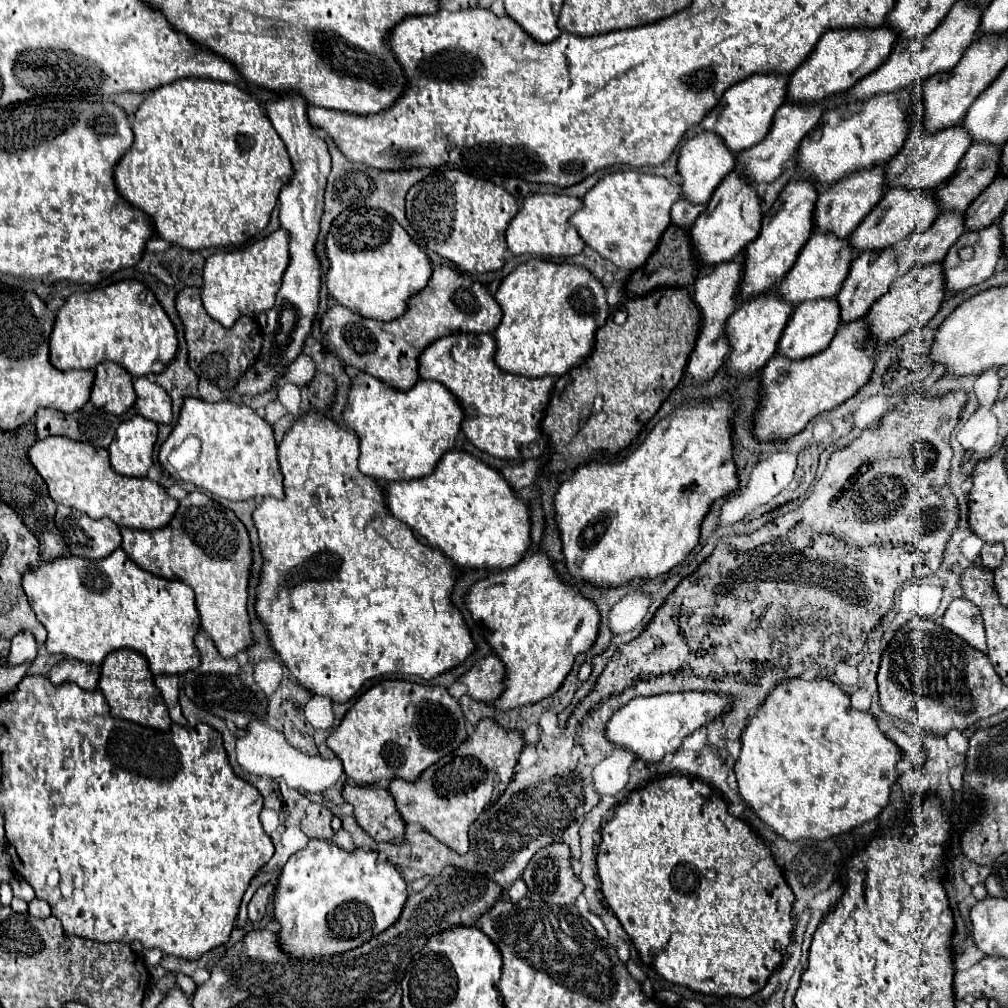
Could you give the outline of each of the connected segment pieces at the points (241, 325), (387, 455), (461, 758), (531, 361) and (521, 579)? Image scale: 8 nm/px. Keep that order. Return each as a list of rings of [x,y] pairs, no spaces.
[[[184,288],[176,296],[176,310],[184,324],[184,338],[188,346],[188,366],[198,378],[206,378],[220,390],[230,390],[238,386],[238,380],[252,368],[262,350],[262,332],[254,318],[242,316],[232,328],[222,328],[214,322],[200,300],[196,288]]]
[[[358,374],[352,380],[348,406],[342,412],[346,426],[360,438],[360,472],[386,482],[428,476],[440,456],[454,448],[462,418],[458,400],[434,380],[418,380],[410,390],[398,392],[370,374]]]
[[[484,718],[466,742],[450,756],[444,756],[430,768],[426,768],[418,780],[406,782],[402,778],[392,778],[388,792],[396,800],[396,808],[406,824],[420,824],[422,830],[438,838],[442,844],[464,854],[470,846],[468,828],[486,810],[498,800],[498,790],[502,782],[502,792],[514,774],[516,754],[522,752],[522,734],[506,732],[494,720]]]
[[[540,258],[516,266],[494,296],[502,308],[502,320],[494,330],[498,368],[528,378],[566,374],[590,354],[594,332],[608,318],[604,294],[602,284],[582,266],[554,264]]]
[[[540,552],[524,554],[518,564],[478,580],[466,592],[464,604],[472,620],[488,631],[488,644],[506,668],[504,690],[490,702],[502,712],[554,694],[570,672],[574,656],[586,652],[598,634],[600,614],[594,604],[558,580],[552,562]]]

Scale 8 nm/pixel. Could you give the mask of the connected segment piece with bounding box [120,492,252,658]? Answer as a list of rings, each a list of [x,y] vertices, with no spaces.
[[[190,492],[180,500],[168,526],[150,532],[120,528],[120,534],[122,550],[142,570],[166,580],[180,580],[194,590],[202,630],[212,638],[224,658],[232,658],[252,644],[246,612],[248,570],[252,564],[250,538],[232,510],[202,492]]]

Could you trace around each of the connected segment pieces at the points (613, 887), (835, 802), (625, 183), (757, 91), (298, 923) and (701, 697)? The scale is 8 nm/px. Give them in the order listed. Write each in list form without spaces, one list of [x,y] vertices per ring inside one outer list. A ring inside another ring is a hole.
[[[664,776],[640,790],[634,790],[630,794],[630,798],[620,804],[612,816],[612,820],[608,820],[602,828],[602,842],[600,842],[600,852],[598,852],[598,876],[602,882],[602,894],[604,900],[608,902],[610,910],[616,914],[616,918],[620,920],[622,928],[628,932],[632,944],[636,946],[640,958],[644,964],[650,964],[656,968],[656,972],[672,982],[672,984],[680,984],[684,988],[690,988],[694,992],[700,994],[714,994],[714,996],[752,996],[754,992],[758,992],[766,980],[770,978],[770,974],[776,970],[776,966],[782,962],[782,954],[786,950],[786,946],[790,944],[792,938],[792,904],[794,904],[794,892],[790,890],[790,886],[786,884],[782,870],[776,866],[770,850],[766,848],[766,844],[738,818],[734,818],[728,812],[726,802],[722,800],[722,796],[706,782],[694,778],[694,776]],[[706,868],[712,868],[718,872],[718,880],[716,884],[710,884],[702,878],[702,872]]]
[[[786,678],[778,682],[750,718],[740,742],[742,750],[734,764],[740,796],[766,826],[790,842],[800,838],[826,840],[878,818],[890,800],[890,786],[898,778],[898,746],[886,740],[870,714],[854,710],[848,694],[824,678]]]
[[[620,170],[606,174],[602,180],[598,180],[582,198],[582,208],[568,220],[580,238],[594,248],[602,258],[610,260],[614,266],[622,270],[636,270],[640,268],[648,256],[654,252],[662,232],[670,226],[670,208],[672,204],[680,198],[680,186],[672,184],[670,180],[662,176],[652,176],[652,174],[642,174],[634,170]]]
[[[754,74],[752,78],[734,84],[720,98],[722,104],[714,106],[704,116],[704,120],[700,122],[702,130],[720,136],[730,152],[742,152],[746,148],[752,148],[754,144],[758,144],[758,140],[762,140],[762,136],[766,136],[774,112],[786,102],[786,84],[788,76],[778,74]]]
[[[310,840],[302,850],[292,854],[280,870],[278,884],[272,894],[274,918],[280,924],[278,946],[292,958],[334,956],[362,946],[366,940],[384,932],[398,920],[406,902],[406,882],[390,862],[378,862],[378,852],[346,852],[328,840]]]
[[[672,692],[658,696],[638,696],[612,714],[604,732],[608,742],[612,742],[616,748],[632,752],[636,760],[644,764],[658,764],[666,754],[674,754],[686,736],[718,718],[728,708],[730,700],[714,692]]]

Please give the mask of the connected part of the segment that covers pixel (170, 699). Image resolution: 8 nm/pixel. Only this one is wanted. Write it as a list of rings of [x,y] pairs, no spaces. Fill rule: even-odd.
[[[160,674],[160,676],[154,678],[154,684],[156,684],[156,688],[162,692],[162,698],[164,698],[166,706],[168,706],[170,718],[172,718],[176,724],[186,726],[186,720],[184,720],[182,710],[180,710],[180,704],[178,704],[178,676],[172,676],[172,674],[164,676],[164,674]]]

